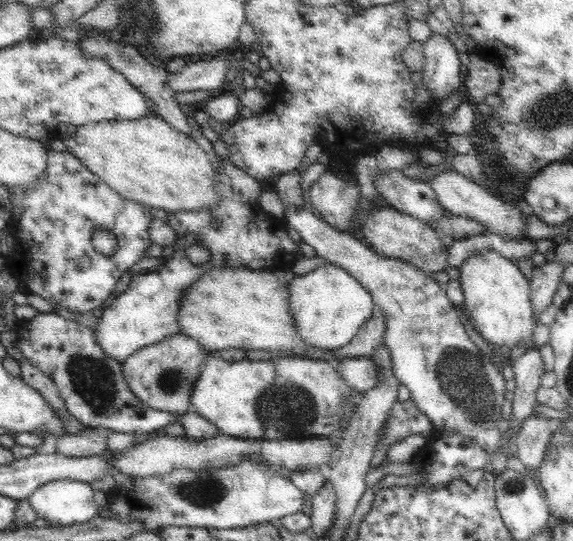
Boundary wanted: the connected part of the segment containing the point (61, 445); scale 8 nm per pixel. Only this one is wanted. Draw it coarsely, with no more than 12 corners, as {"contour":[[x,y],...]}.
{"contour":[[91,427],[55,438],[58,454],[70,458],[107,452],[106,439]]}

